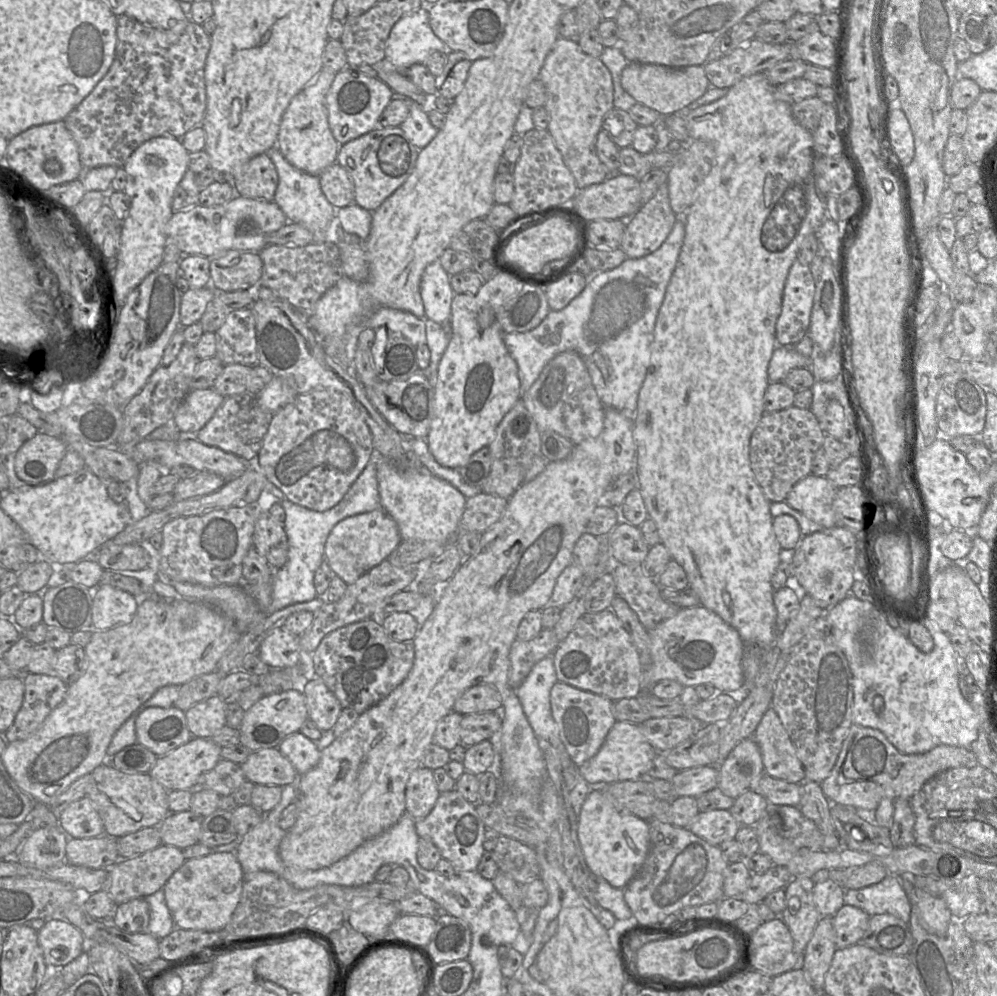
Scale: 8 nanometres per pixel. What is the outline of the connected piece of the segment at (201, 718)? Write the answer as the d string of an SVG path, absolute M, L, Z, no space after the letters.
M213 695L186 710L185 718L192 737L211 738L226 726L226 701Z

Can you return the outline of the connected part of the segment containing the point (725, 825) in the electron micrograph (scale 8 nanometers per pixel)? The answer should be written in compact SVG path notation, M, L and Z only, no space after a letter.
M724 809L700 812L685 828L709 844L719 846L734 839L741 826L729 810Z

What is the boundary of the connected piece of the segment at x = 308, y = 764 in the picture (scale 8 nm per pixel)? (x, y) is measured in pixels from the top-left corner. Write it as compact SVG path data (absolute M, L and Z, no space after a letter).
M298 731L288 735L277 748L289 759L300 776L318 764L321 745Z

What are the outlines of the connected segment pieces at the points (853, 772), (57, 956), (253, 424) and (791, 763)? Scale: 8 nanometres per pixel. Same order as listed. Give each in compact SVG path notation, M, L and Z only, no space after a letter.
M852 724L842 743L840 753L830 775L820 786L832 804L876 812L884 798L891 798L894 801L898 798L910 799L937 774L952 768L974 767L977 765L979 765L978 760L970 748L939 745L926 753L906 755L894 747L878 729Z
M45 920L37 936L47 965L64 966L86 950L82 932L64 920Z
M244 392L225 396L222 404L217 408L211 419L194 437L203 444L215 446L247 461L255 461L272 415L259 405L256 394Z
M773 708L765 712L751 738L760 749L766 775L789 783L805 781L795 746Z

